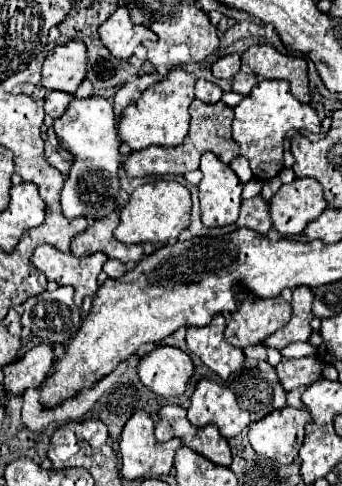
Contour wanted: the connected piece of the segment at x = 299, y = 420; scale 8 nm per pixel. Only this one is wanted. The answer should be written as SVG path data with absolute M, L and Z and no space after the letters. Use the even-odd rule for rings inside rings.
M285 406L285 408L277 410L277 412L267 414L259 422L253 422L249 426L249 442L251 442L251 446L253 446L253 450L257 454L273 458L279 464L291 464L299 454L307 420L311 420L311 414L307 410L297 410L297 408Z

